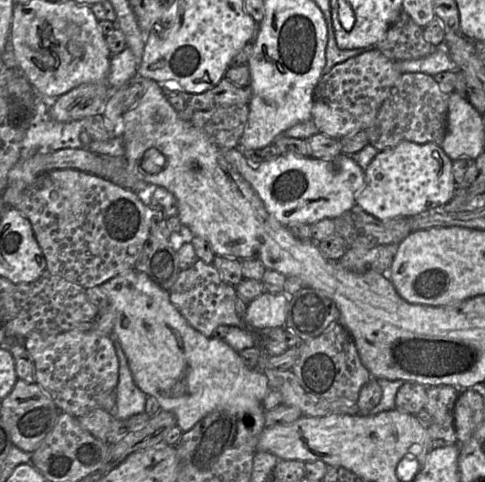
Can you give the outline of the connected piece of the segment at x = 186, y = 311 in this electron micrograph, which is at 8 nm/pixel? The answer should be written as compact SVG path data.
M198 259L189 269L179 273L169 294L171 303L189 325L207 338L212 338L214 330L222 325L244 327L236 312L236 287L225 282L212 264Z

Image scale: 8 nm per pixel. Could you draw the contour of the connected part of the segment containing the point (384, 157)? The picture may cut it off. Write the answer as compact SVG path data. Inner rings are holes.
M403 140L394 147L379 151L365 169L365 185L356 197L356 204L379 220L413 217L428 209L447 204L455 195L453 161L435 143L417 144Z

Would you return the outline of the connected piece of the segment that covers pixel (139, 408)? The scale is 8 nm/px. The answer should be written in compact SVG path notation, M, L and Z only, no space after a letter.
M114 333L111 334L118 358L118 384L116 387L116 402L109 413L117 419L126 420L133 415L144 413L147 395L135 384L132 373Z

